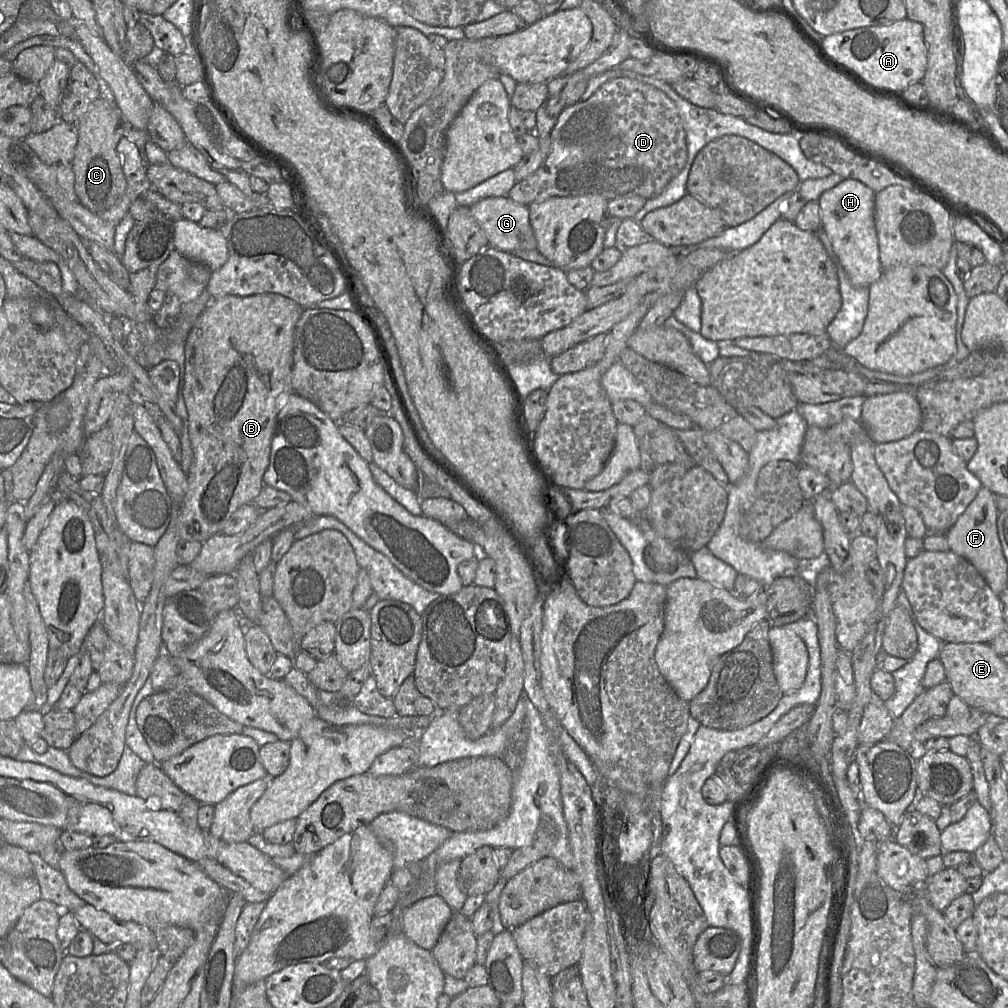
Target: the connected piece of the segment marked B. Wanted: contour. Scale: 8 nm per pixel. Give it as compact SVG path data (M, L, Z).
M263 293L250 296L226 295L211 300L196 318L184 345L184 373L181 382L183 396L188 413L188 434L193 449L193 462L187 474L187 491L179 506L176 519L176 535L180 541L205 542L211 536L222 532L231 515L242 505L253 503L263 487L263 475L269 464L271 440L275 430L279 410L292 392L290 388L293 365L293 337L298 319L304 308L295 301L275 293Z

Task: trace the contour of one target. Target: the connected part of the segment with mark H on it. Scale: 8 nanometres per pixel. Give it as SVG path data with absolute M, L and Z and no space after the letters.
M843 179L818 199L821 225L851 283L858 287L869 287L883 273L874 220L874 201L875 192L855 179Z

